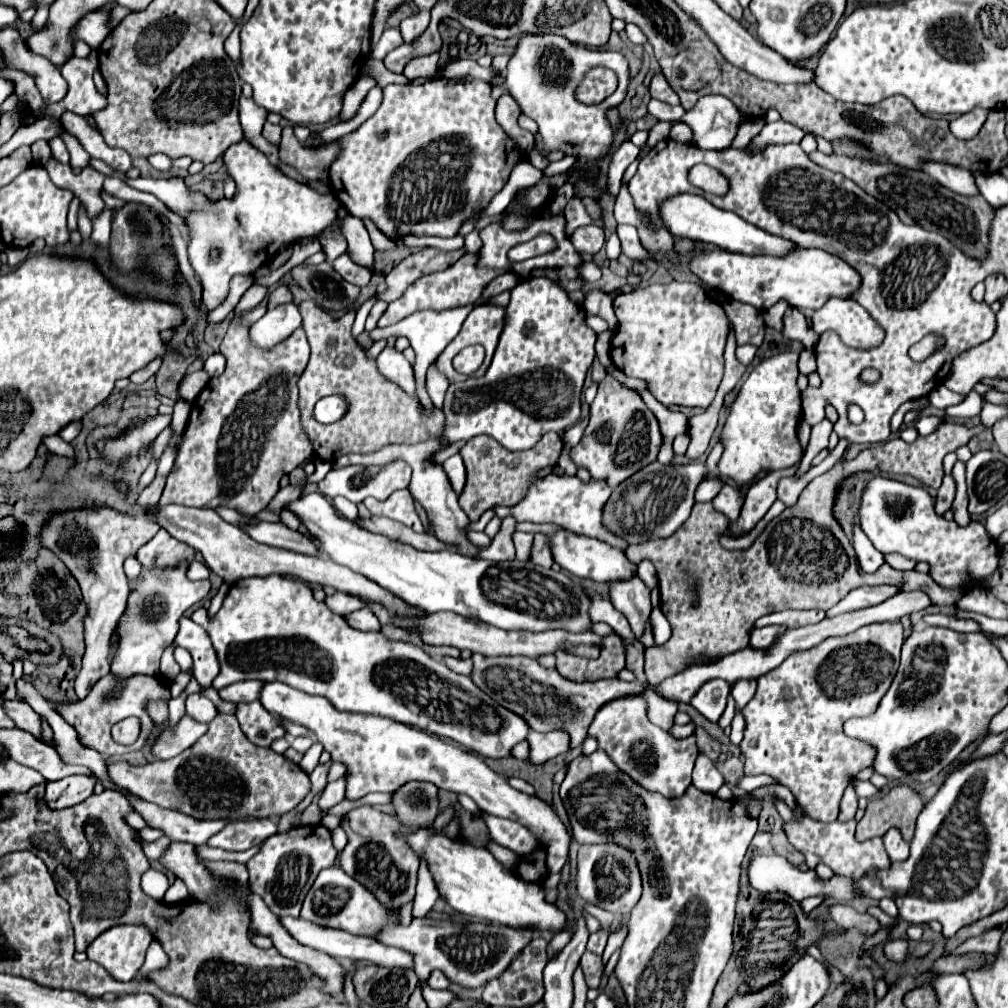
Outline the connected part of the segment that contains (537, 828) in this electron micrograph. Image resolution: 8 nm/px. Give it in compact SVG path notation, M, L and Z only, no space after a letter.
M266 683L260 691L260 703L270 713L308 727L324 745L324 749L330 751L334 761L342 761L348 765L350 777L346 787L346 799L358 799L372 791L390 793L406 781L430 781L440 789L472 797L476 805L490 815L504 817L524 825L536 837L538 843L544 843L548 873L556 875L562 871L566 855L570 853L572 835L554 811L554 807L536 795L526 795L522 791L512 789L478 755L468 753L456 745L448 745L438 737L432 737L406 723L398 723L390 717L340 713L330 705L328 699L296 691L284 683Z

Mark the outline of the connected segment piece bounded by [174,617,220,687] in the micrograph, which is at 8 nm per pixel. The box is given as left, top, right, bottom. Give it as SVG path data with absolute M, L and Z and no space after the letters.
M180 617L180 631L174 639L178 647L184 647L194 659L194 676L201 686L212 685L212 679L218 675L218 659L216 651L206 635L206 631L190 621L188 617Z

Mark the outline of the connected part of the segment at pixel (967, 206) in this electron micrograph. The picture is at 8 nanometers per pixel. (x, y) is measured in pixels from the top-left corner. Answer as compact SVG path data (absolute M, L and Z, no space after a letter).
M814 151L808 157L830 171L842 173L844 177L852 179L858 187L862 187L868 195L892 207L892 211L896 211L902 223L920 225L928 231L944 235L950 243L954 243L954 247L960 247L960 251L964 251L964 255L968 257L988 257L988 231L996 215L996 207L990 205L984 197L964 197L952 193L946 187L938 185L928 173L904 169L894 163L874 163L846 155L824 155L820 151Z

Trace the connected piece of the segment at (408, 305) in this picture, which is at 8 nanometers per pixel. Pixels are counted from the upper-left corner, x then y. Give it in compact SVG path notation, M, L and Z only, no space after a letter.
M468 253L468 255L462 255L454 265L450 265L446 271L440 271L440 273L430 273L430 275L424 275L420 277L418 281L414 281L406 293L392 301L390 307L386 309L386 313L380 317L378 321L378 327L388 327L392 323L398 323L400 319L416 313L416 311L422 311L422 309L434 309L434 311L444 311L444 309L452 309L452 307L464 307L468 303L476 303L482 295L482 289L486 287L486 283L490 283L496 275L500 275L500 271L490 271L490 269L480 269L476 267L476 255L474 253Z

